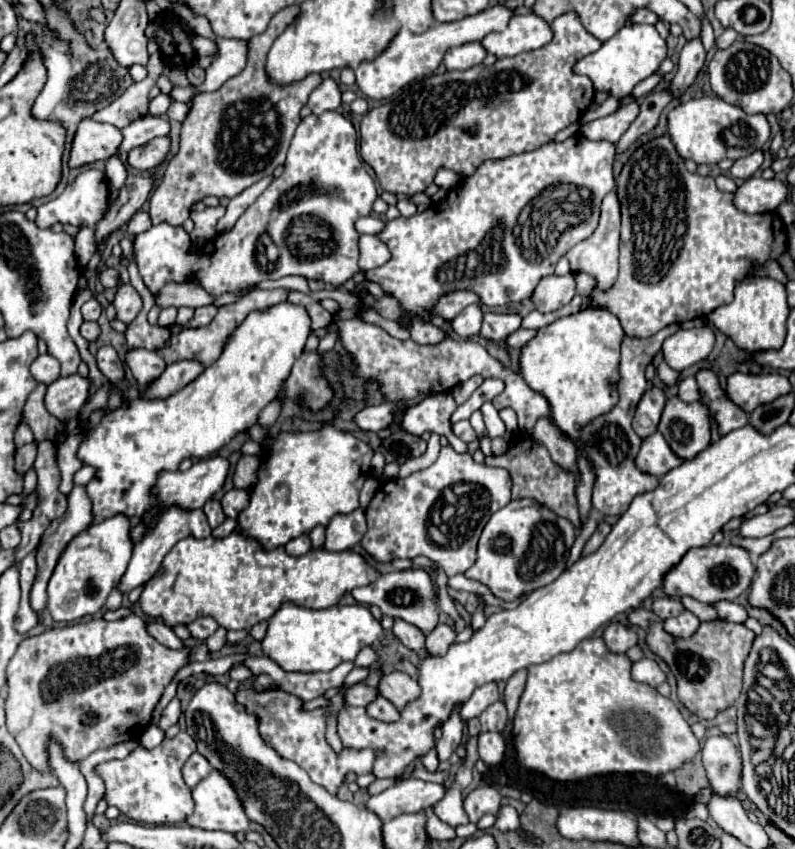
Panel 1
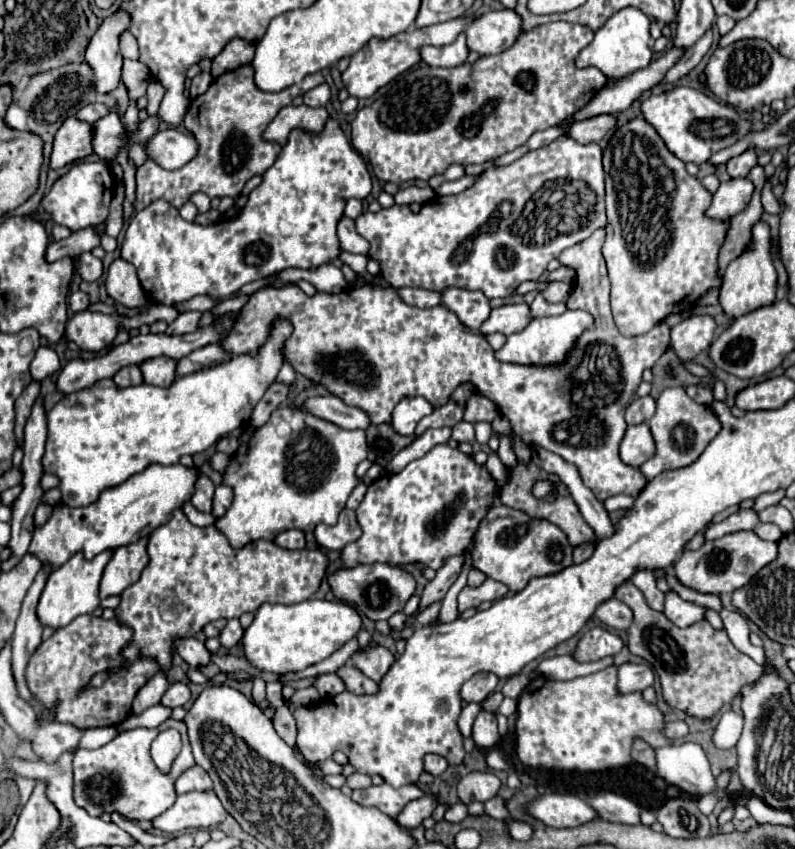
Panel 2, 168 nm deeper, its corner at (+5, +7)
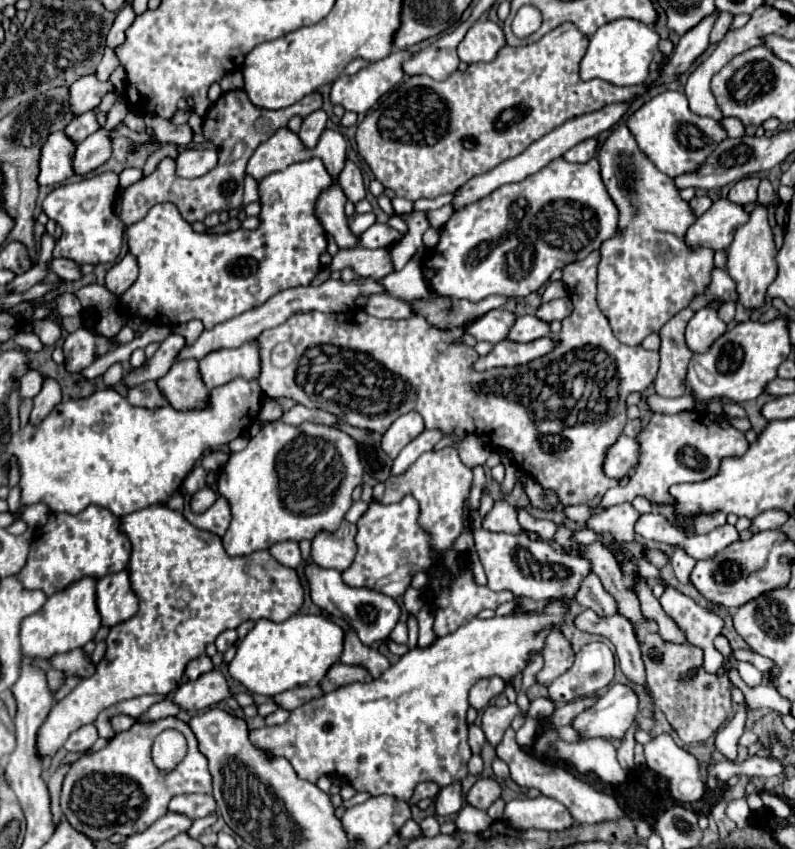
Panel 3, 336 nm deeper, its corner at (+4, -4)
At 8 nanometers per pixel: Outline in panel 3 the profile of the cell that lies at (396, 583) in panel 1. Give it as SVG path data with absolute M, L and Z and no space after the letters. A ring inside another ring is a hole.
M308 559L304 563L304 577L308 581L310 597L312 597L314 605L318 605L320 609L328 611L330 615L336 615L336 609L338 609L342 619L348 621L356 629L356 633L358 633L358 637L360 637L360 641L364 645L372 645L374 641L388 639L390 631L394 629L394 625L400 619L400 607L398 607L398 603L392 597L388 597L384 593L378 593L378 591L372 591L372 589L348 587L342 581L342 573L340 571L318 567L312 559Z

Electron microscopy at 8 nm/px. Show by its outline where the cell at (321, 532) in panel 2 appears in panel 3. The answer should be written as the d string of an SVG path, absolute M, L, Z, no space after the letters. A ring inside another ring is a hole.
M342 521L338 531L328 533L320 531L312 539L312 559L326 569L336 569L336 571L346 571L350 563L354 561L356 555L356 525Z

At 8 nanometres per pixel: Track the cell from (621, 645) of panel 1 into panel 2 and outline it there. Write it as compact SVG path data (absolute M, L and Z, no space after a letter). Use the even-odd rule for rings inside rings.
M597 626L583 634L573 658L579 662L591 662L591 660L599 660L603 656L615 656L621 648L623 648L621 636L609 632L607 628Z

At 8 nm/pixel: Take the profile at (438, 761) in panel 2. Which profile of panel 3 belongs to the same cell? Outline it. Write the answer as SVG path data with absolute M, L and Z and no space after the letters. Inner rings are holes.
M418 783L418 787L414 789L414 795L412 795L412 799L408 803L416 805L420 799L426 799L426 797L434 799L438 795L438 791L440 791L440 787L436 783Z

